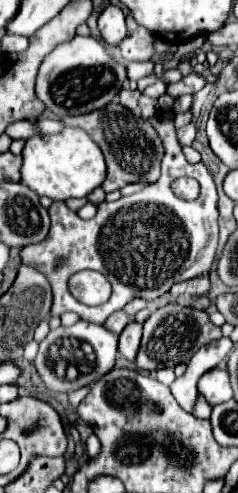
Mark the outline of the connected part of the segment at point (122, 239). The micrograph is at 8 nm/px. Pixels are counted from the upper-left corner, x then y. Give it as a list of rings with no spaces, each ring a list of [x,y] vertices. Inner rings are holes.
[[[156,114],[156,116],[148,118],[148,122],[156,128],[156,132],[164,144],[160,180],[156,184],[144,186],[140,192],[136,192],[132,196],[120,198],[116,202],[98,204],[98,214],[92,220],[82,220],[64,202],[52,202],[52,208],[48,208],[50,220],[52,220],[48,238],[40,244],[32,244],[32,246],[26,246],[20,250],[22,264],[32,266],[34,270],[40,270],[52,286],[50,316],[62,316],[64,312],[76,312],[78,316],[82,316],[82,320],[104,324],[104,320],[110,314],[114,314],[116,310],[122,310],[130,300],[142,298],[146,302],[152,302],[154,298],[166,294],[174,282],[182,282],[182,280],[196,278],[196,276],[206,276],[212,270],[212,262],[216,256],[216,242],[218,242],[218,210],[216,210],[218,196],[216,196],[216,186],[214,186],[212,174],[206,170],[204,164],[188,164],[186,162],[186,158],[180,150],[180,144],[176,142],[174,118],[164,118],[162,114]],[[180,176],[192,176],[198,180],[200,196],[196,200],[182,200],[172,192],[170,186]],[[60,256],[66,258],[66,262],[56,266],[56,258],[60,258]],[[90,268],[102,272],[110,280],[114,292],[112,292],[112,298],[108,300],[108,304],[84,306],[68,292],[68,278],[78,270],[90,270]]]

